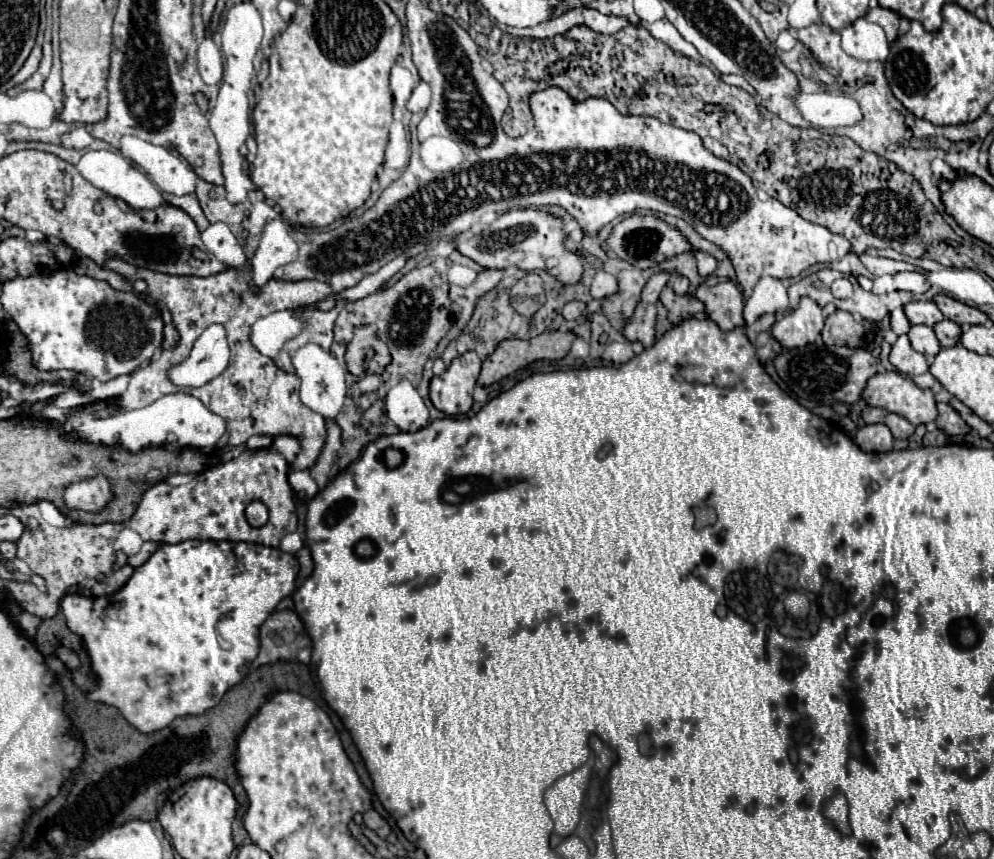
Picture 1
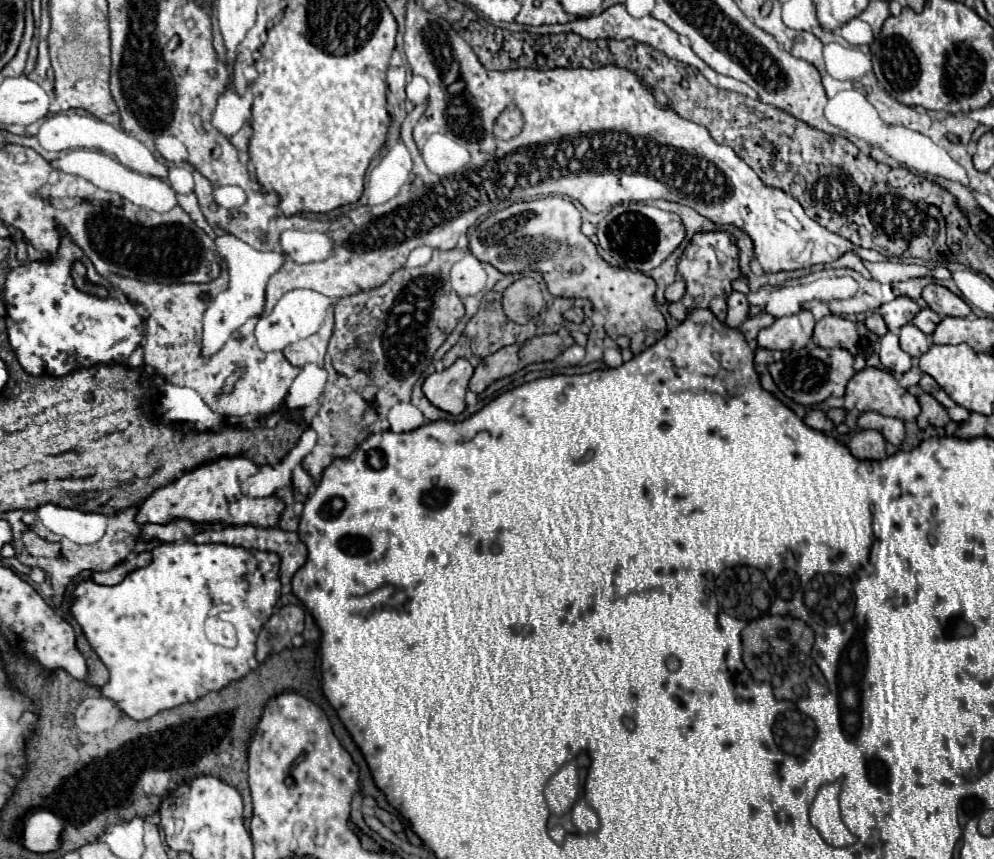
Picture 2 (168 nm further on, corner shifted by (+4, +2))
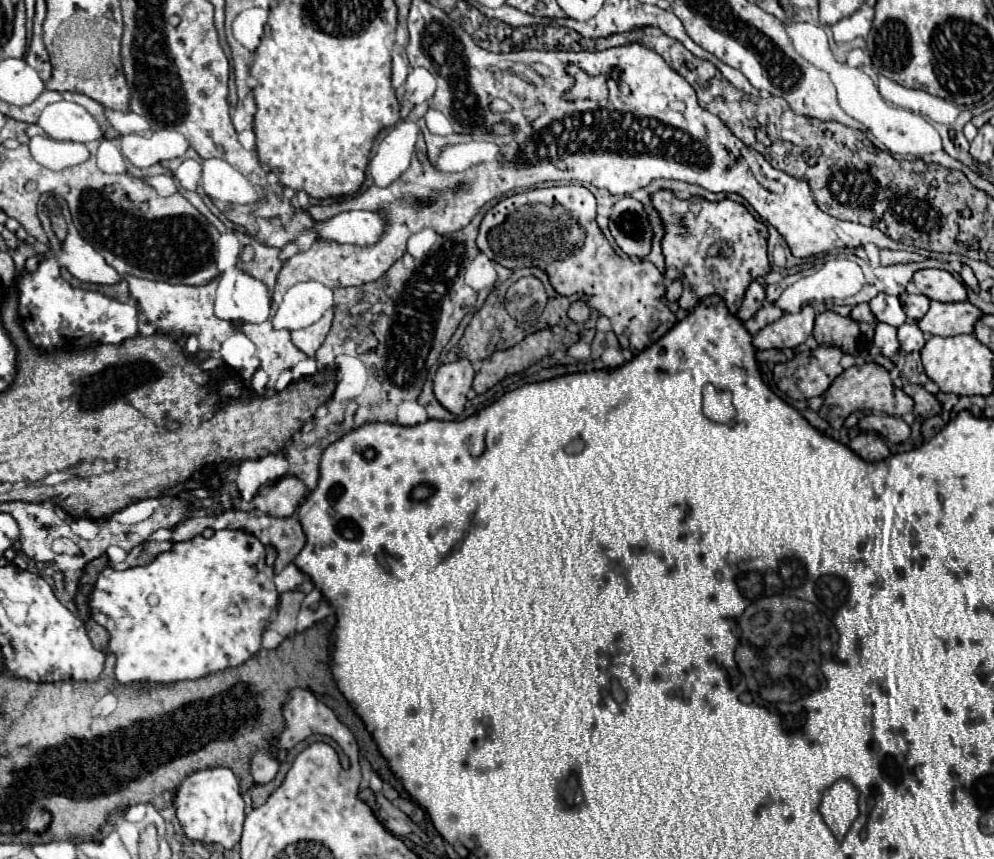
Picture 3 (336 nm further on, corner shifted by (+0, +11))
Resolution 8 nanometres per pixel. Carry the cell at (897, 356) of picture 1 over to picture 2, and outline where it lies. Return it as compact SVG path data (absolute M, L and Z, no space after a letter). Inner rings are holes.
M886 332L880 338L880 362L888 368L894 376L902 376L912 368L912 358L900 348L898 336L894 332Z

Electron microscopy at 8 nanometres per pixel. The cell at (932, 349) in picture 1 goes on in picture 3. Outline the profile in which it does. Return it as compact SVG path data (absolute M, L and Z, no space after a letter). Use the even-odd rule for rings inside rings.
M906 321L904 325L898 327L898 341L900 341L900 349L904 353L912 353L912 351L920 351L924 347L926 335L920 331L916 321Z

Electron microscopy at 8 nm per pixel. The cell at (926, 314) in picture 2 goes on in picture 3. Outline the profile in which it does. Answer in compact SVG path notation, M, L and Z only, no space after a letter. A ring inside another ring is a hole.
M906 295L902 301L904 301L904 311L912 321L920 321L930 307L930 299L926 295Z

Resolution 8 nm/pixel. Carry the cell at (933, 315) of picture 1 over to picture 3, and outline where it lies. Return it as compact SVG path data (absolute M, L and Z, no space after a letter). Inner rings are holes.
M880 293L870 301L870 307L872 307L872 313L876 315L878 321L888 323L892 327L900 327L906 321L900 297L896 297L896 295Z

